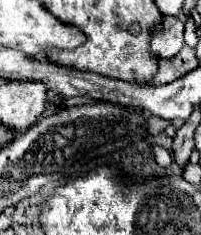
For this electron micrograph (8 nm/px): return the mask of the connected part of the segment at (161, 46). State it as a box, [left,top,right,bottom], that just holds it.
[153,17,185,57]

